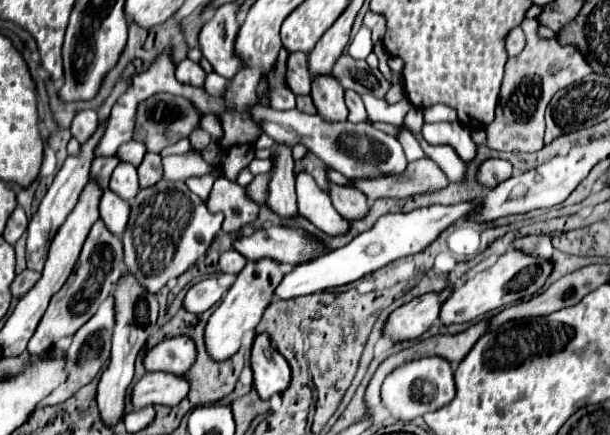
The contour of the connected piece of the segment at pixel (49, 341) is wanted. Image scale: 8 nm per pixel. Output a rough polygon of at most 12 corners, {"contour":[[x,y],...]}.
{"contour":[[97,220],[27,350],[73,336],[123,276],[123,244]]}

